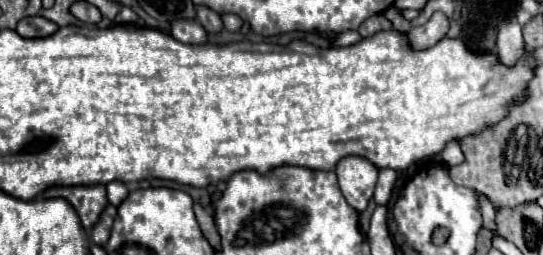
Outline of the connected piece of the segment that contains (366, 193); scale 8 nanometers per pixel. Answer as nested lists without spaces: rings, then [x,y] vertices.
[[[346,156],[340,160],[336,168],[336,176],[346,202],[357,212],[366,210],[374,194],[378,168],[370,164],[366,158]]]

